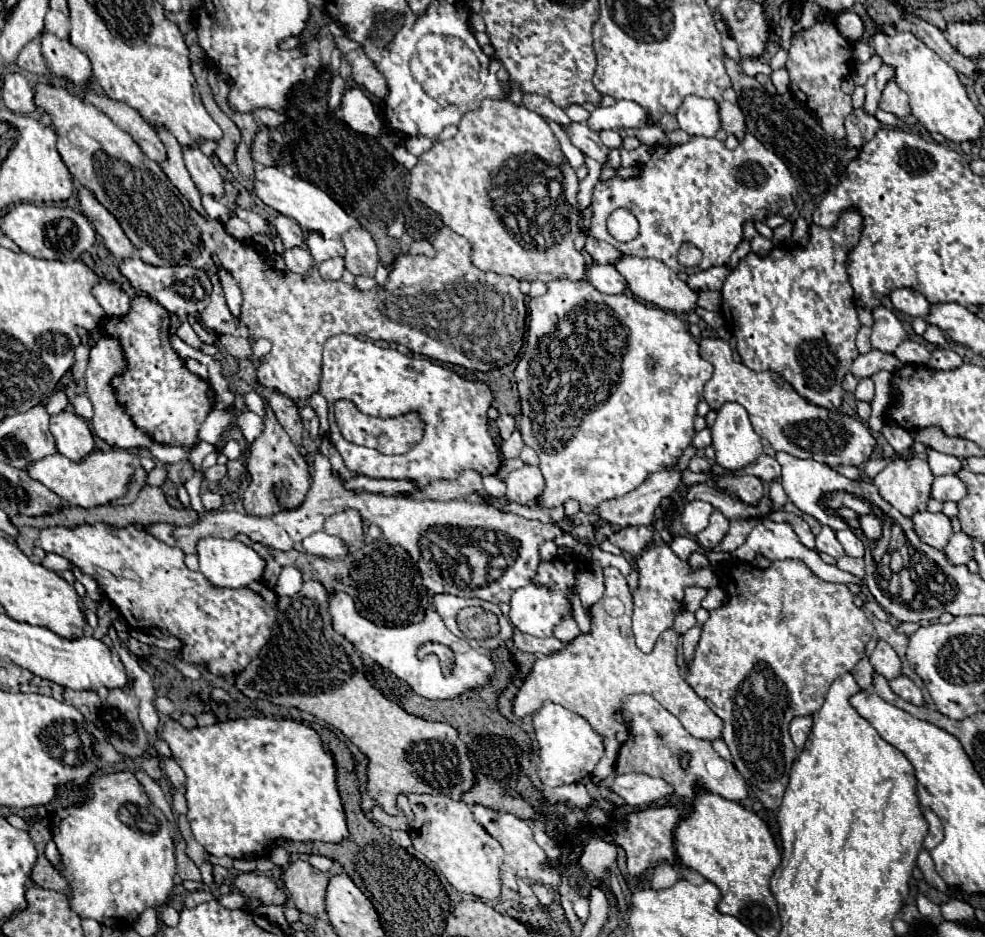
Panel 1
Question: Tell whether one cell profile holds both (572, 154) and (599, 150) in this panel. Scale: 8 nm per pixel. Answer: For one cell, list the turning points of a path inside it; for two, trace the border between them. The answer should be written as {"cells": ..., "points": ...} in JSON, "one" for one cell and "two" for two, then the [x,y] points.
{"cells":"two","points":[[561,125],[561,128],[565,131],[565,134],[569,137],[571,144],[573,144],[573,146],[576,146],[583,154],[585,154],[586,157]]}

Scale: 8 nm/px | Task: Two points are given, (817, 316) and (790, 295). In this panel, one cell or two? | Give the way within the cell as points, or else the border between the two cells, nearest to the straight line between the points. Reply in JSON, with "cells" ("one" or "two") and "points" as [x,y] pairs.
{"cells":"one","points":[[799,314]]}

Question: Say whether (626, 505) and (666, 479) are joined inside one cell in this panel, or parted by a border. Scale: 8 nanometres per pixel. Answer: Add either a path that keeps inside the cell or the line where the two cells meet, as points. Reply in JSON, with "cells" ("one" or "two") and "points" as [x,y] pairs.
{"cells":"one","points":[[635,496]]}

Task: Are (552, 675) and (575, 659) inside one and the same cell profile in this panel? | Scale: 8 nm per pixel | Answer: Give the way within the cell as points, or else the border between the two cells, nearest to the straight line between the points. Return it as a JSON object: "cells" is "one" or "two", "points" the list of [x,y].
{"cells":"one","points":[[564,664]]}

